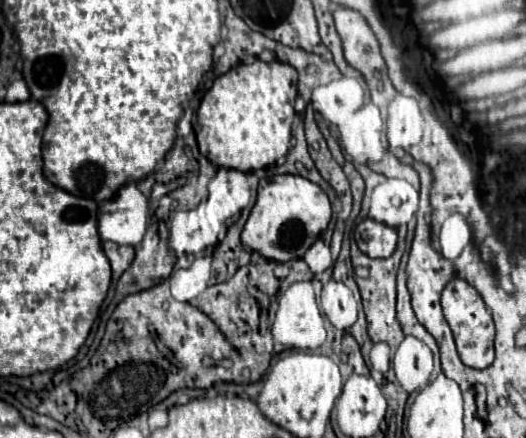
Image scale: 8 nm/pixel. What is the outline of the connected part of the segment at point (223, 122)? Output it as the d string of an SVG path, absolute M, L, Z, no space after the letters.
M261 62L255 64L241 64L227 74L219 76L211 90L203 96L201 106L196 112L193 130L196 136L198 149L203 156L211 160L211 164L221 168L233 168L241 172L251 172L259 168L273 166L279 158L289 152L291 146L291 126L296 111L293 102L297 98L297 70L293 66L281 62Z

